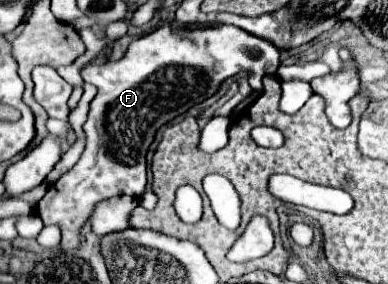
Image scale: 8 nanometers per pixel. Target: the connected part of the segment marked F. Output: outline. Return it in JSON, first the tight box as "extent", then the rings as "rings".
{"extent":[37,24,279,248],"rings":[[[163,24],[155,32],[145,34],[129,44],[127,54],[121,60],[107,60],[103,64],[87,64],[81,68],[81,78],[97,88],[97,96],[91,102],[91,122],[95,122],[97,134],[99,134],[99,148],[95,154],[95,164],[91,168],[85,168],[85,158],[63,174],[55,184],[49,186],[47,194],[39,200],[37,212],[43,220],[43,224],[57,224],[63,232],[61,248],[75,248],[79,244],[79,228],[87,222],[91,208],[111,196],[127,194],[131,198],[141,198],[145,194],[145,154],[155,138],[155,132],[167,124],[169,120],[185,114],[191,106],[211,98],[223,80],[229,76],[235,76],[237,72],[249,72],[265,76],[277,70],[279,64],[279,50],[263,40],[257,38],[237,26],[229,24],[213,24],[205,28],[183,28],[175,24]]]}

